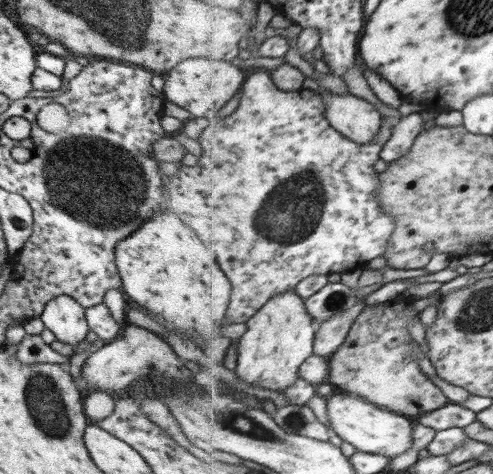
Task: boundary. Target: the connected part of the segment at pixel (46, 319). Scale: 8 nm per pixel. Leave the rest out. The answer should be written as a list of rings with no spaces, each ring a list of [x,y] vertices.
[[[56,296],[45,303],[39,318],[56,340],[65,344],[77,344],[89,332],[84,309],[81,307],[71,296]]]

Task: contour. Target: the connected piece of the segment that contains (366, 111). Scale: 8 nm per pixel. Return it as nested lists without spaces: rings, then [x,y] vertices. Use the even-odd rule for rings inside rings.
[[[350,93],[322,97],[327,104],[327,120],[349,140],[368,145],[381,134],[382,117],[371,102]]]

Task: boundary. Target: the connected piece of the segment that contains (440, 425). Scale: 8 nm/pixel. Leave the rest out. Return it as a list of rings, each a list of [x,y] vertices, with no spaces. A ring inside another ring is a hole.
[[[451,403],[446,407],[420,415],[416,422],[439,431],[448,428],[465,428],[477,420],[475,411],[469,410],[463,404]]]

